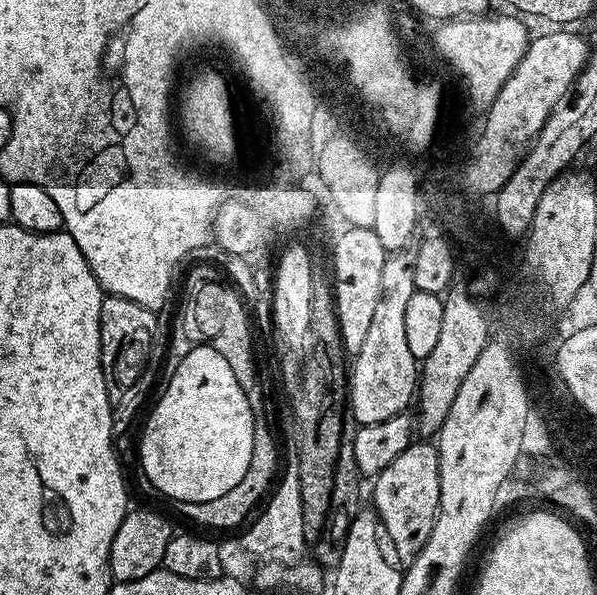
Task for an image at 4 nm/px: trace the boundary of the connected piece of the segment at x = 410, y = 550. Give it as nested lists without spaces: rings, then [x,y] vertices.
[[[411,441],[410,446],[404,448],[404,452],[400,452],[400,456],[396,456],[396,460],[392,460],[392,464],[384,467],[372,482],[372,486],[374,486],[373,509],[377,513],[385,537],[388,542],[388,537],[390,537],[390,542],[394,545],[395,552],[398,553],[397,561],[402,564],[409,564],[420,552],[420,548],[424,548],[424,544],[428,544],[428,536],[432,536],[432,524],[439,516],[440,476],[438,473],[440,464],[438,463],[438,448],[437,445],[430,443],[429,446],[426,442],[418,441]]]

